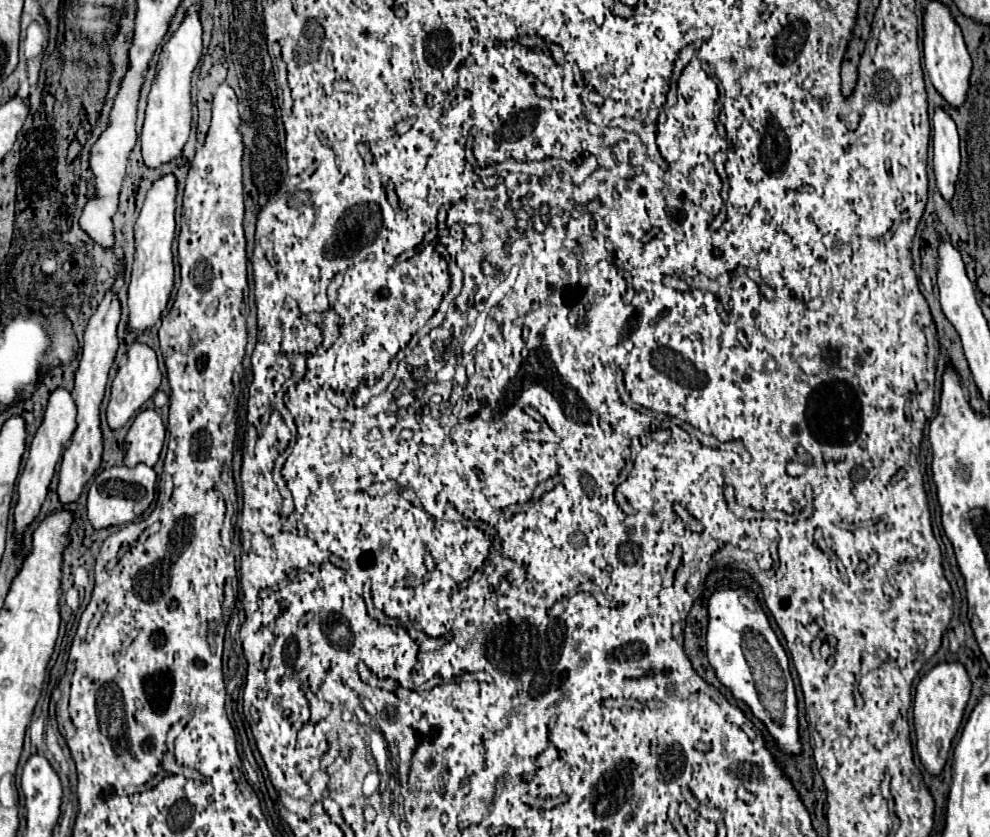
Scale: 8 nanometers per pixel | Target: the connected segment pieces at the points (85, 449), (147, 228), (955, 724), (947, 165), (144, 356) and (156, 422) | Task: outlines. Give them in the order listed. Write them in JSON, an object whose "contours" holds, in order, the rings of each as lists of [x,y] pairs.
{"contours":[[[[122,271],[118,273],[118,281],[112,287],[112,291],[102,299],[100,307],[92,315],[86,333],[84,333],[84,343],[82,343],[82,359],[80,367],[76,371],[76,381],[74,381],[74,403],[78,407],[78,427],[70,439],[68,449],[64,451],[60,473],[58,473],[58,499],[62,505],[70,505],[78,501],[84,485],[88,479],[96,473],[100,465],[100,455],[102,455],[102,433],[100,433],[100,403],[104,397],[104,389],[108,383],[108,371],[112,367],[116,349],[118,349],[118,337],[116,337],[116,327],[120,321],[120,303],[116,299],[116,291],[122,287]]],[[[164,175],[158,179],[140,211],[140,217],[134,225],[134,265],[128,285],[128,331],[146,331],[154,327],[162,311],[166,309],[172,289],[174,289],[174,261],[172,261],[172,241],[174,241],[174,199],[176,199],[176,177]]],[[[942,661],[934,665],[916,685],[916,697],[914,697],[914,731],[916,731],[916,747],[920,753],[920,759],[924,767],[938,775],[948,759],[948,751],[952,745],[952,739],[962,723],[966,703],[970,699],[970,677],[960,661]]],[[[934,109],[932,117],[932,153],[934,153],[934,173],[936,185],[944,199],[954,195],[954,183],[960,171],[960,141],[954,119],[942,109]]],[[[134,343],[128,349],[128,359],[120,365],[120,369],[118,369],[118,373],[114,377],[114,383],[112,383],[110,405],[108,405],[108,411],[106,411],[108,427],[112,431],[124,427],[138,413],[138,409],[158,391],[160,379],[162,379],[162,375],[160,375],[160,369],[158,369],[156,353],[144,343]]],[[[154,409],[140,411],[124,439],[124,465],[134,467],[146,463],[154,467],[162,451],[164,431],[164,423]]]]}

